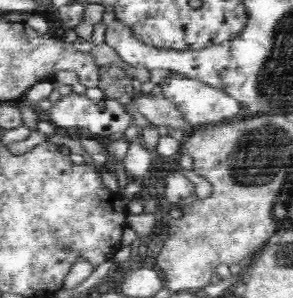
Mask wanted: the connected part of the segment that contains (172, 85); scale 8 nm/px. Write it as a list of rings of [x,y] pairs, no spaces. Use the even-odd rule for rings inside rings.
[[[171,71],[168,73],[166,79],[160,83],[160,89],[162,89],[161,96],[171,103],[180,112],[181,119],[193,128],[202,127],[202,125],[218,126],[231,123],[234,117],[238,117],[240,111],[242,111],[240,108],[241,103],[220,88],[212,87],[198,79],[187,77],[182,72]]]

